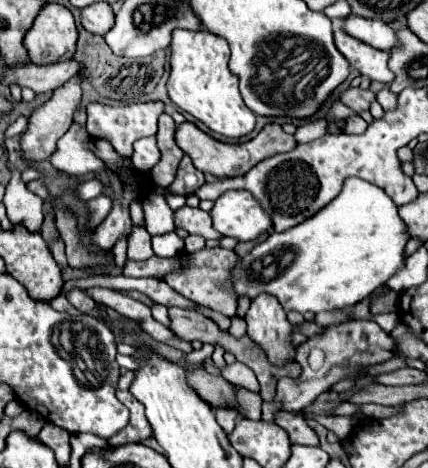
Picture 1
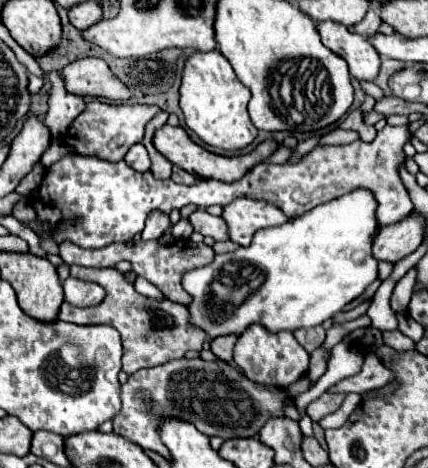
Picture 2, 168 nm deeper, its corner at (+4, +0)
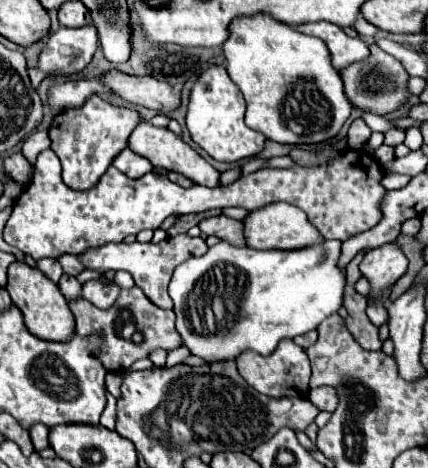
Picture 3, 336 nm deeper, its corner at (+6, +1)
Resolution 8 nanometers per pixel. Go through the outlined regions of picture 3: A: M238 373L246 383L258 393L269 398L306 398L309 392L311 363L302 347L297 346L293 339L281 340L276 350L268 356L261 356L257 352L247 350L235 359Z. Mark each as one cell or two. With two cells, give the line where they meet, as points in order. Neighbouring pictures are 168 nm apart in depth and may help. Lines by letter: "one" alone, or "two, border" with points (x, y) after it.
A: one

